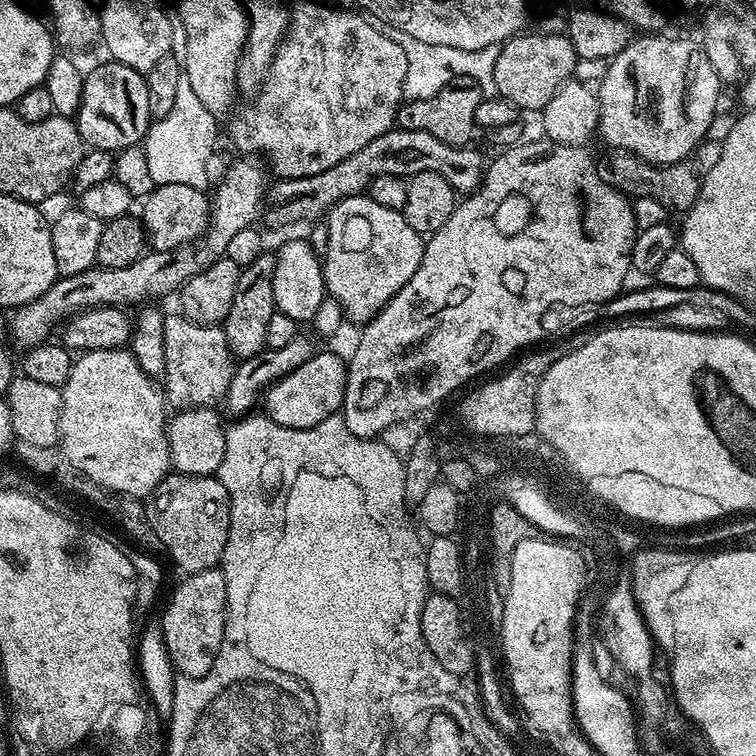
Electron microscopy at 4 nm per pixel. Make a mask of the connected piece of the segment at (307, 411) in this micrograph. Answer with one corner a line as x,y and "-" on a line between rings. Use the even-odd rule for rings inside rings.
317,351
298,370
287,372
272,384
262,397
262,408
278,426
287,428
313,428
326,418
337,415
343,409
346,394
348,365
332,352

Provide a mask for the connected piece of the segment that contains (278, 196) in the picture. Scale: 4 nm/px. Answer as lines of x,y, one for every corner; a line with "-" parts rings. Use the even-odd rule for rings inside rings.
403,126
393,127
386,134
374,138
374,142
366,142
366,146
362,146
362,150
350,154
350,158
342,158
342,162
338,162
338,166
330,166
330,170
322,170
322,174
303,176
297,180
277,179
266,196
268,203
266,220
268,216
268,220
272,224
288,224
291,220
319,221
321,218
327,217
328,212
336,203
351,196
367,193
370,182
374,182
374,178
378,178
382,174
394,174
405,178
411,178
423,172
442,174
442,178
446,178
446,182
450,182
450,186
455,192
471,194
479,188
480,181
484,179
486,173
486,160
484,162
483,154
475,152
474,149
475,147
472,146
455,148
446,142
438,142
438,138
434,138
434,134
415,132

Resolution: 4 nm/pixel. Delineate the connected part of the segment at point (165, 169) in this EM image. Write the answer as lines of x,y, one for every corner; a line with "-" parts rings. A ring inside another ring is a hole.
186,82
178,86
174,107
170,114
155,119
148,128
148,134
142,141
146,154
146,163
150,166
150,178
158,184
177,184
207,189
208,159
216,148
217,117
194,94

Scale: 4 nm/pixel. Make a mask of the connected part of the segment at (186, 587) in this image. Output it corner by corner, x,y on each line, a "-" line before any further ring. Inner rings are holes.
214,567
185,575
183,579
173,590
164,608
164,617
159,617
158,623
175,671
180,676
202,678
206,670
214,666
214,658
218,658
218,650
222,646
228,617
226,578
219,567

